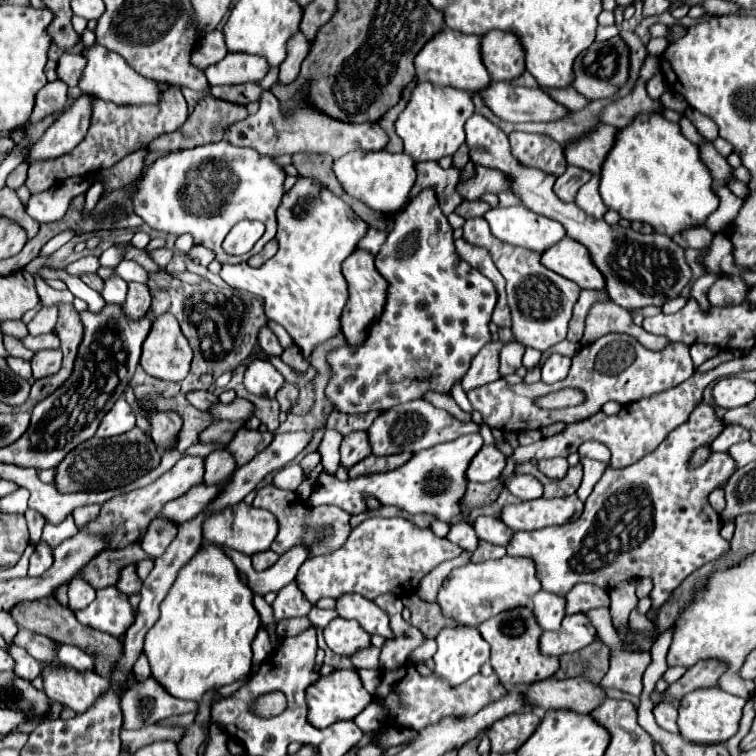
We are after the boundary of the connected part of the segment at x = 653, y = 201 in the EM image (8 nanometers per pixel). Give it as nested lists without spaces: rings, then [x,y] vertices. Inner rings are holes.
[[[640,114],[630,126],[620,130],[620,136],[616,138],[612,152],[608,154],[600,176],[600,196],[604,204],[610,210],[616,210],[624,220],[650,224],[658,234],[676,236],[690,228],[700,228],[720,206],[720,198],[712,186],[714,178],[700,158],[700,148],[682,136],[678,124],[668,122],[658,114]]]

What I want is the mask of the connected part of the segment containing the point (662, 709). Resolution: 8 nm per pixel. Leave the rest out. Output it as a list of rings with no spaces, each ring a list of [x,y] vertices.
[[[658,704],[658,706],[654,708],[656,724],[658,724],[660,728],[672,732],[672,734],[680,732],[680,730],[678,730],[678,724],[676,724],[676,716],[678,716],[678,712],[676,712],[676,708],[670,706],[670,704]]]

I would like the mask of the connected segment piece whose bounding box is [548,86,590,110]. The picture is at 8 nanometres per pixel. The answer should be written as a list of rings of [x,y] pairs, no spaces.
[[[572,86],[570,88],[562,88],[562,90],[556,90],[556,92],[548,92],[554,100],[560,100],[560,104],[572,108],[572,110],[582,110],[590,104],[590,100],[586,96],[582,96],[580,92],[576,92]]]

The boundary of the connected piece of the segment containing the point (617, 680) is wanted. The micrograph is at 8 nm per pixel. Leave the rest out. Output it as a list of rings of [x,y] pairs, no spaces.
[[[594,608],[584,614],[590,616],[590,622],[600,630],[600,638],[610,648],[610,670],[602,678],[602,686],[618,688],[632,696],[638,696],[642,692],[642,674],[650,666],[650,652],[636,654],[624,648],[610,622],[608,608]]]

